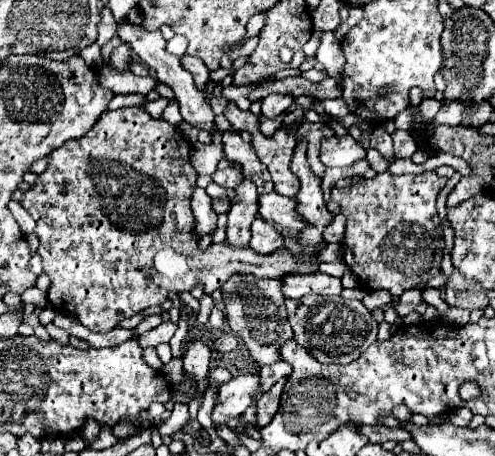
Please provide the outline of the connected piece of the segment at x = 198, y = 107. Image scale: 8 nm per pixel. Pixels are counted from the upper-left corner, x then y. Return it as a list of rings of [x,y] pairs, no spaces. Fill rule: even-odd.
[[[133,27],[133,29],[119,29],[117,35],[119,35],[125,43],[129,43],[131,51],[133,51],[145,65],[149,65],[149,67],[155,71],[155,75],[157,75],[157,79],[159,79],[161,83],[165,83],[165,85],[169,85],[169,87],[173,89],[173,93],[175,93],[175,97],[177,97],[177,101],[179,101],[179,107],[181,107],[181,115],[183,115],[183,119],[185,119],[187,123],[191,123],[191,125],[195,125],[195,127],[201,127],[201,129],[207,129],[207,131],[211,131],[211,129],[215,127],[215,125],[213,125],[213,117],[215,117],[215,115],[213,115],[213,111],[211,111],[211,105],[205,103],[205,93],[195,87],[193,77],[191,77],[191,73],[189,73],[187,69],[183,69],[181,59],[175,57],[175,55],[171,55],[171,53],[167,53],[167,49],[165,49],[167,41],[163,39],[161,31],[145,33],[145,31]]]

